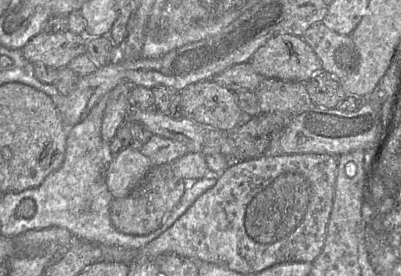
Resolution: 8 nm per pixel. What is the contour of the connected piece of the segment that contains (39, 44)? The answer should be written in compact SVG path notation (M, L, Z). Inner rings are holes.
M69 30L34 36L22 49L32 64L41 63L57 69L65 68L79 55L86 54L87 36Z

